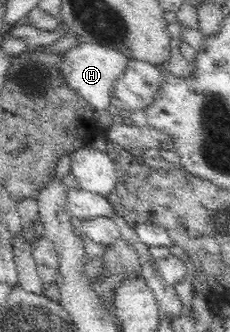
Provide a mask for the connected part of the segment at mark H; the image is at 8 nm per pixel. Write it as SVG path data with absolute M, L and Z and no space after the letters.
M78 42L62 54L59 71L66 84L94 110L108 110L113 84L126 70L128 57L120 51L95 43Z

